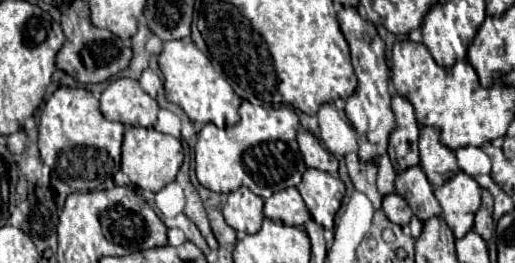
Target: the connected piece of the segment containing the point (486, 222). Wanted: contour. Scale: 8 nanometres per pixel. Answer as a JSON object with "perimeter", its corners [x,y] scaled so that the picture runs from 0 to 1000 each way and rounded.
{"perimeter":[[[938,719],[934,741],[938,741],[938,764],[934,764],[930,802],[922,810],[922,863],[918,871],[946,916],[953,901],[953,886],[957,886],[957,840],[953,840],[957,749],[953,749],[953,734],[946,719]]]}

